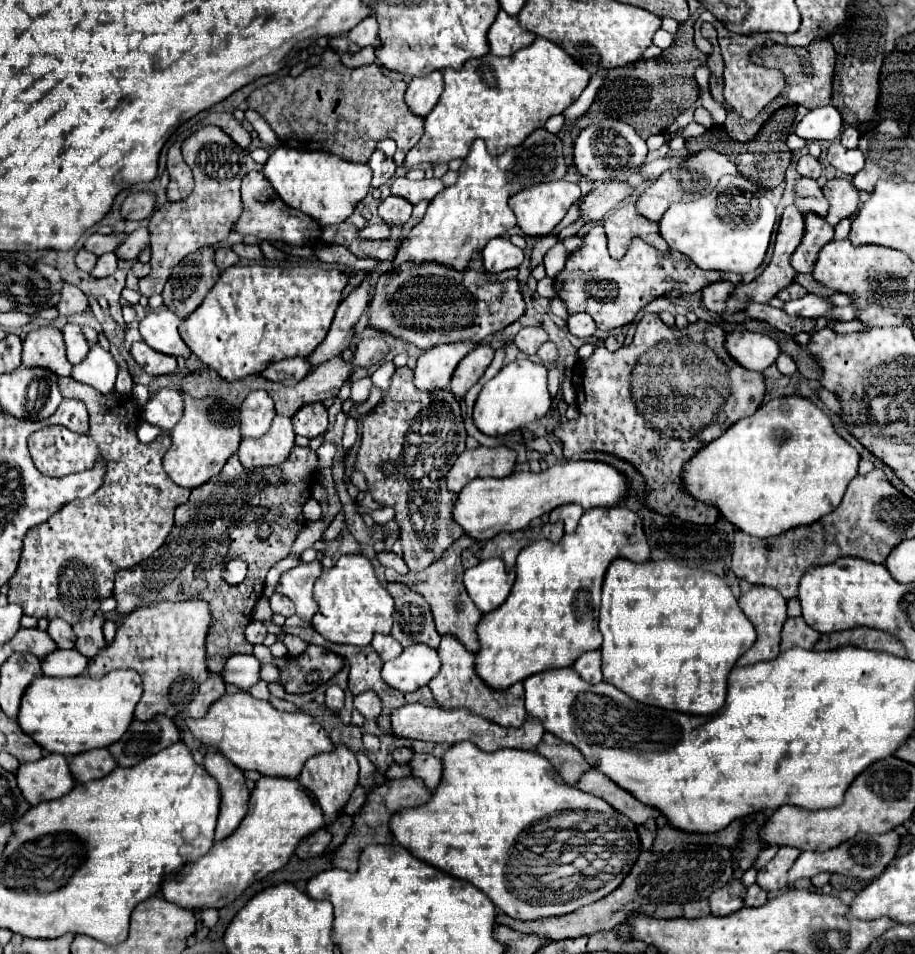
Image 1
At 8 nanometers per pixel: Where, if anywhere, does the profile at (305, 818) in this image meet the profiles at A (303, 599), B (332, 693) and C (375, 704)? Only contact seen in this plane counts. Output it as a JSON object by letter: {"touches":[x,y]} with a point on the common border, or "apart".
{"A":"apart","B":"apart","C":"apart"}

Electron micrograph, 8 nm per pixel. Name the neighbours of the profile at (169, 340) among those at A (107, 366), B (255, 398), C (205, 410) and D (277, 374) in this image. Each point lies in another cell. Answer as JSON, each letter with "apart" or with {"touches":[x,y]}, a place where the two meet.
{"A":"apart","B":"apart","C":"apart","D":"apart"}

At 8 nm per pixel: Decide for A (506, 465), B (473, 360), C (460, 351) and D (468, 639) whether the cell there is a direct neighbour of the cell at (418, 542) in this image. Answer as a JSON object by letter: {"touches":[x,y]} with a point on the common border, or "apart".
{"A":{"touches":[449,470]},"B":{"touches":[454,394]},"C":{"touches":[424,390]},"D":{"touches":[437,560]}}

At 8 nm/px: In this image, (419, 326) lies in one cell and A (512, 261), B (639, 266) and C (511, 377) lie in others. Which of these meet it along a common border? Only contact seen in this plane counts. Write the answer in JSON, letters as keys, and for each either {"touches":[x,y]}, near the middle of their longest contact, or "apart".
{"A":{"touches":[483,263]},"B":"apart","C":"apart"}

